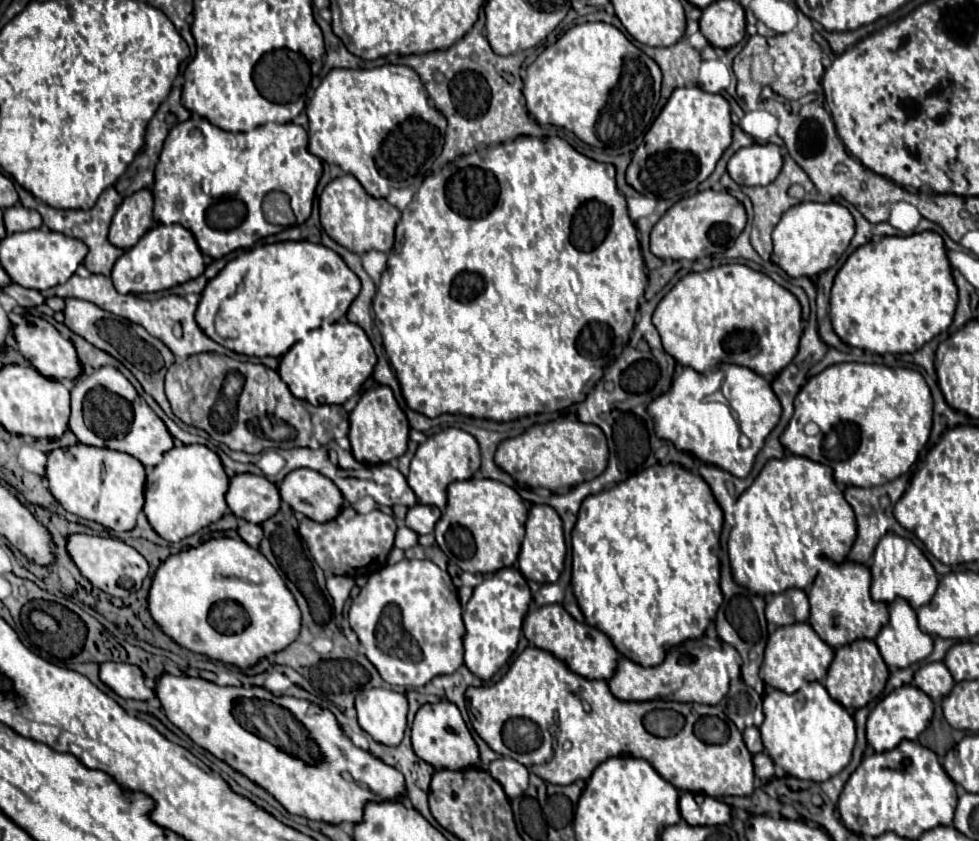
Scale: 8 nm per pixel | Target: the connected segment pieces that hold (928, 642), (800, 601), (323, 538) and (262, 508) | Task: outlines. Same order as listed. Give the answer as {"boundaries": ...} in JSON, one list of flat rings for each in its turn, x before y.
{"boundaries":[[[896,597,888,607,890,621,874,639,886,665,902,669,926,659,932,653,934,639,918,627,912,605,906,599]],[[786,589,784,593,772,595,766,603,766,619,776,625,808,621,808,615,810,615,808,597,802,589]],[[344,507,342,513,328,523,316,523,304,515,298,515,298,521,300,521,300,535,306,541,310,555,324,571,334,575,360,577,376,573,382,567,386,567,386,557,394,545,394,533,396,533,394,517,378,509,360,515,354,509]],[[242,473,230,479,226,503,236,517,250,523,264,523,280,509,280,493,266,477]]]}

